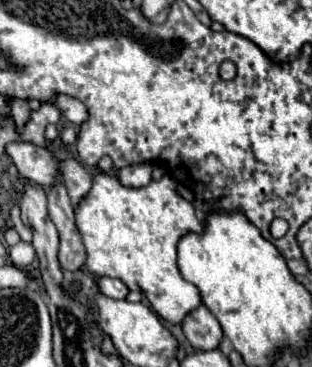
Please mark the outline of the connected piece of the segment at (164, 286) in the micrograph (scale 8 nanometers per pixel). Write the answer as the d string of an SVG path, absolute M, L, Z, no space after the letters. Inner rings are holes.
M98 173L94 177L90 195L76 209L76 227L84 239L88 253L88 271L120 279L128 289L142 291L152 309L168 323L180 325L180 321L184 321L184 317L202 303L200 291L192 283L184 281L176 265L176 245L180 243L180 237L184 237L184 233L202 233L202 223L194 213L194 205L176 193L176 181L170 175L164 175L162 179L152 181L142 189L128 189L120 185L116 177Z

